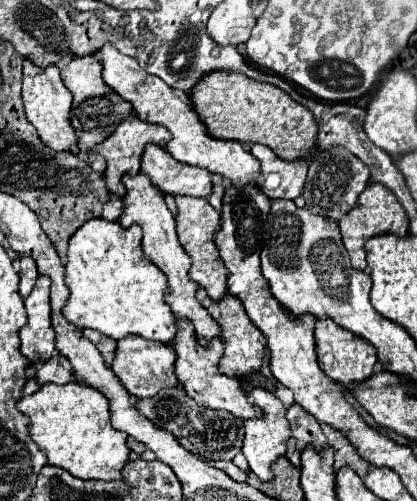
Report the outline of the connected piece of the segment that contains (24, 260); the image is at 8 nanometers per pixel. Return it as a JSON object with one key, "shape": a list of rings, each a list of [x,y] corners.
{"shape":[[[21,255],[19,257],[19,265],[21,265],[21,271],[19,271],[19,291],[21,291],[21,297],[27,297],[31,293],[31,289],[35,287],[35,281],[39,277],[37,273],[37,265],[35,261],[29,257],[29,255]]]}

